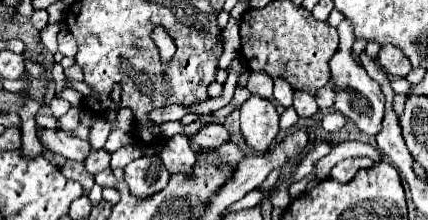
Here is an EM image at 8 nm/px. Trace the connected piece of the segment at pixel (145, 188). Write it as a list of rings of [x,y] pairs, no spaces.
[[[139,157],[125,167],[125,183],[135,197],[147,197],[161,191],[169,181],[169,171],[163,161],[153,157]]]

